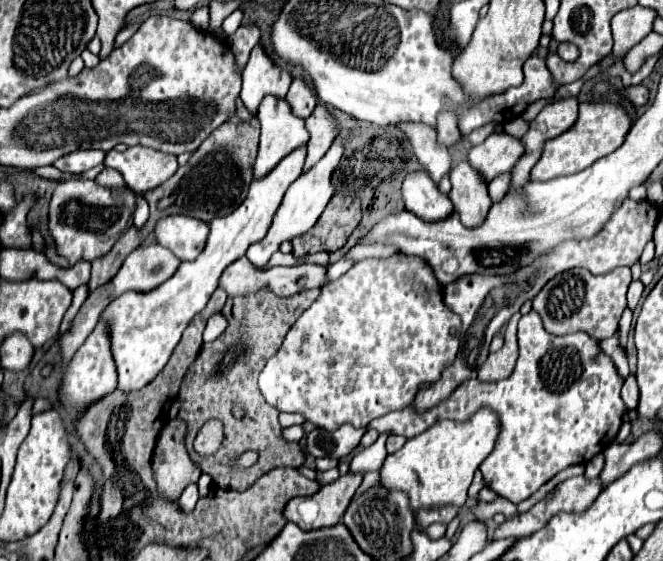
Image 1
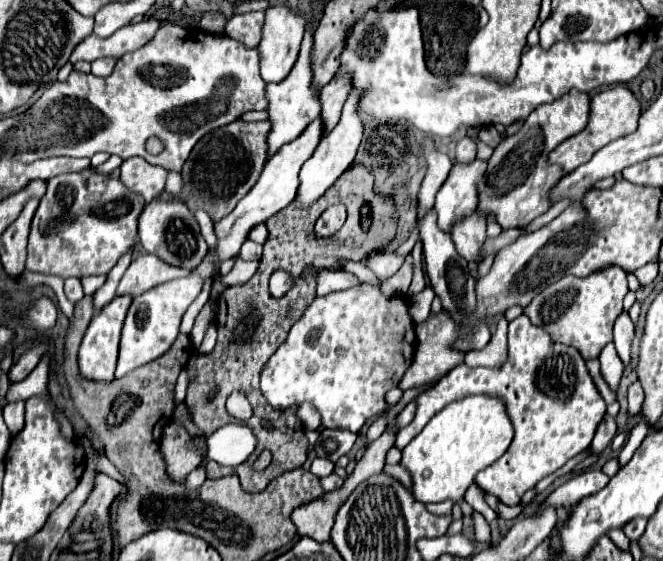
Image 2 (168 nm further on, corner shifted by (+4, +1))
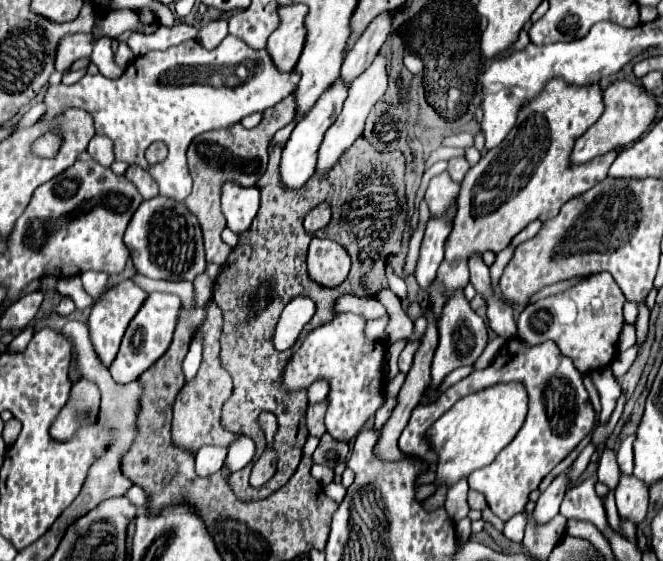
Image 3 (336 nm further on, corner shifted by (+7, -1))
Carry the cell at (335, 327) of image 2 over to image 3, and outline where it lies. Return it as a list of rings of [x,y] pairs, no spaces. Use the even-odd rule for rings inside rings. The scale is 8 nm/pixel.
[[[351,312],[335,314],[327,324],[307,332],[295,354],[285,364],[279,386],[287,392],[307,390],[317,380],[327,380],[327,414],[325,426],[335,440],[353,440],[369,418],[385,402],[385,366],[387,366],[387,340],[371,340],[365,336],[367,320]]]

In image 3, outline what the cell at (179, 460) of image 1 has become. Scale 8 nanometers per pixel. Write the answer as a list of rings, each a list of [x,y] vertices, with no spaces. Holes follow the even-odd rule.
[[[209,300],[205,306],[205,320],[199,326],[201,338],[203,338],[203,362],[201,368],[197,372],[197,376],[193,380],[189,380],[173,406],[173,444],[181,446],[183,450],[195,454],[201,446],[205,444],[213,444],[213,446],[227,446],[233,440],[233,434],[227,432],[221,424],[219,424],[219,414],[221,414],[221,406],[223,402],[231,396],[233,384],[231,384],[231,376],[225,368],[221,368],[220,353],[220,337],[222,332],[223,318],[221,309]]]

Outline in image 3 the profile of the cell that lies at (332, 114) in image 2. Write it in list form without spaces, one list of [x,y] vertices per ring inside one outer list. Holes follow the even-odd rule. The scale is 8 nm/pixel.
[[[387,12],[379,14],[377,20],[373,20],[369,24],[369,28],[357,40],[357,44],[349,50],[349,54],[343,62],[343,68],[341,68],[341,76],[339,76],[345,86],[349,86],[375,60],[381,44],[385,42],[385,38],[389,34],[389,26],[391,26],[391,16]]]

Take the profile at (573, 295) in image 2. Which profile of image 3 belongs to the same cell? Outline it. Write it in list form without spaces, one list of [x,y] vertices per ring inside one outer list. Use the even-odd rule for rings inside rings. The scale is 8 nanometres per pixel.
[[[599,272],[561,294],[529,304],[519,314],[517,334],[529,344],[553,340],[561,354],[575,362],[579,372],[591,372],[611,364],[617,356],[617,340],[623,326],[623,302],[625,298],[613,276],[609,276],[609,272]]]

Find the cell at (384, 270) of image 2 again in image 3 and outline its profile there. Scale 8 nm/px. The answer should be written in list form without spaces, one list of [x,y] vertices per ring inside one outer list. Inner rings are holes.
[[[387,266],[387,282],[389,282],[389,288],[399,296],[399,300],[405,300],[407,296],[407,288],[405,288],[405,280],[401,280],[391,266]]]

